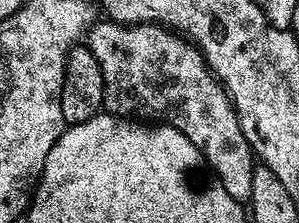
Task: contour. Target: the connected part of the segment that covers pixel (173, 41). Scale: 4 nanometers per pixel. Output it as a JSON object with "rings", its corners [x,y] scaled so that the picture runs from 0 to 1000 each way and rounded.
{"rings":[[[375,90],[314,94],[311,112],[291,139],[291,202],[298,229],[318,251],[318,269],[331,269],[331,305],[344,305],[344,430],[351,435],[348,489],[361,507],[388,511],[395,529],[441,529],[468,538],[488,556],[535,556],[542,565],[569,565],[599,592],[612,592],[612,610],[625,610],[625,628],[639,628],[639,646],[652,646],[652,664],[666,664],[666,682],[686,709],[686,740],[706,767],[712,794],[729,798],[746,825],[746,843],[759,843],[759,861],[789,906],[809,915],[829,910],[839,879],[839,789],[846,785],[846,749],[853,740],[853,695],[826,610],[813,610],[813,574],[799,556],[799,520],[786,502],[786,484],[773,466],[773,448],[759,430],[759,413],[742,395],[722,341],[686,278],[686,251],[632,184],[629,170],[515,103],[465,108],[462,117],[415,117],[405,99]]]}

